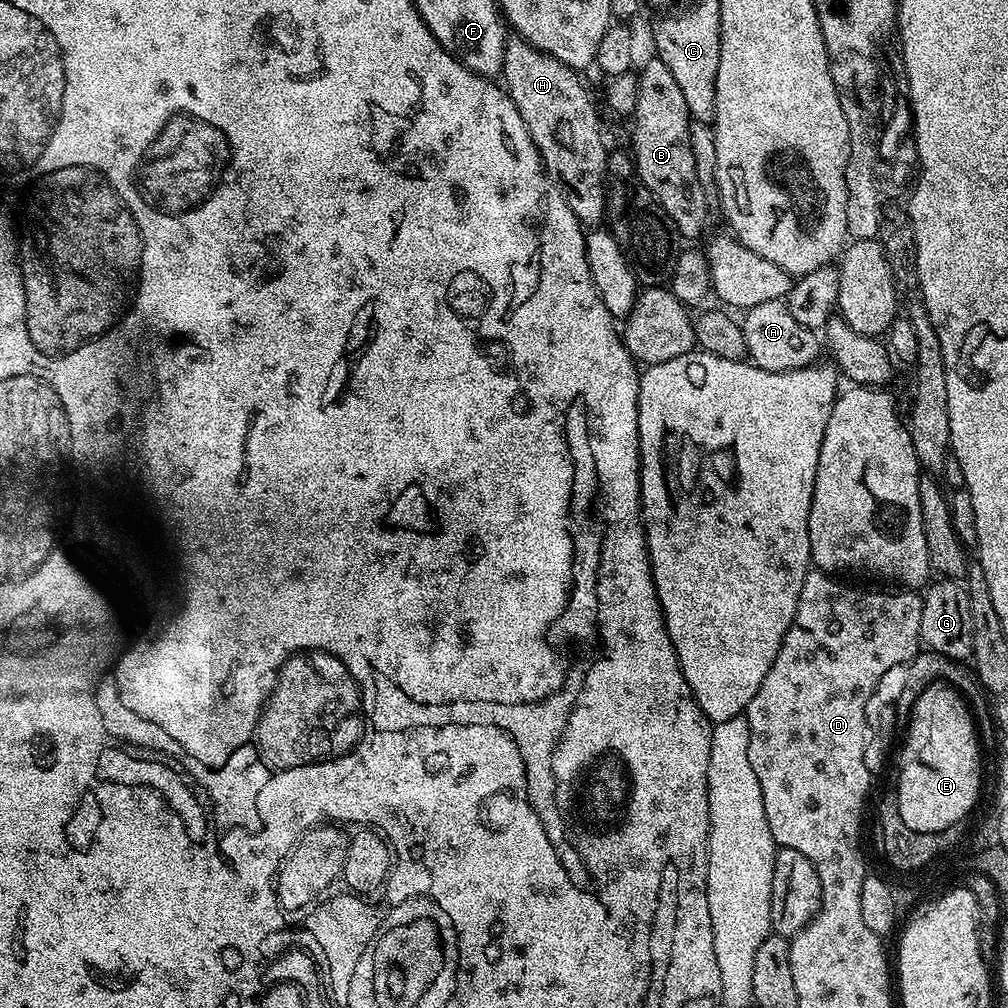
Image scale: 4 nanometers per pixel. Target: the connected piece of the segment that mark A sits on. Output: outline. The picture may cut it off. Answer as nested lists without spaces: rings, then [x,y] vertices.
[[[765,298],[761,304],[747,309],[742,316],[742,327],[746,338],[747,359],[756,367],[767,372],[789,372],[799,368],[811,368],[817,363],[820,348],[822,352],[822,340],[820,340],[813,329],[802,326],[794,319],[794,314],[790,314],[787,303],[780,298]]]

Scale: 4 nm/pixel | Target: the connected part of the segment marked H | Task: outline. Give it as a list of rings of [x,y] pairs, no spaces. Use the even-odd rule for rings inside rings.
[[[519,38],[509,39],[504,51],[503,87],[514,102],[518,114],[522,114],[522,122],[526,122],[526,130],[532,135],[532,141],[540,152],[544,171],[567,196],[570,210],[574,210],[581,225],[600,226],[605,223],[608,211],[606,181],[610,176],[610,148],[604,145],[600,116],[596,113],[596,108],[592,105],[592,96],[584,89],[580,76],[581,73],[577,69],[558,62],[545,52],[540,52],[532,43]]]

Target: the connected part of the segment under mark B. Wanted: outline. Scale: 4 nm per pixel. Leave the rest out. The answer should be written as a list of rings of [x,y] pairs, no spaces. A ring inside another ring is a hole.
[[[659,58],[651,59],[638,72],[638,106],[631,121],[630,152],[634,157],[634,171],[639,183],[650,190],[650,194],[654,194],[654,198],[666,210],[680,237],[688,242],[696,242],[708,224],[710,203],[703,193],[702,183],[698,180],[695,169],[694,153],[691,149],[693,119],[688,114],[686,98],[682,98],[678,81],[671,76],[670,70]]]

